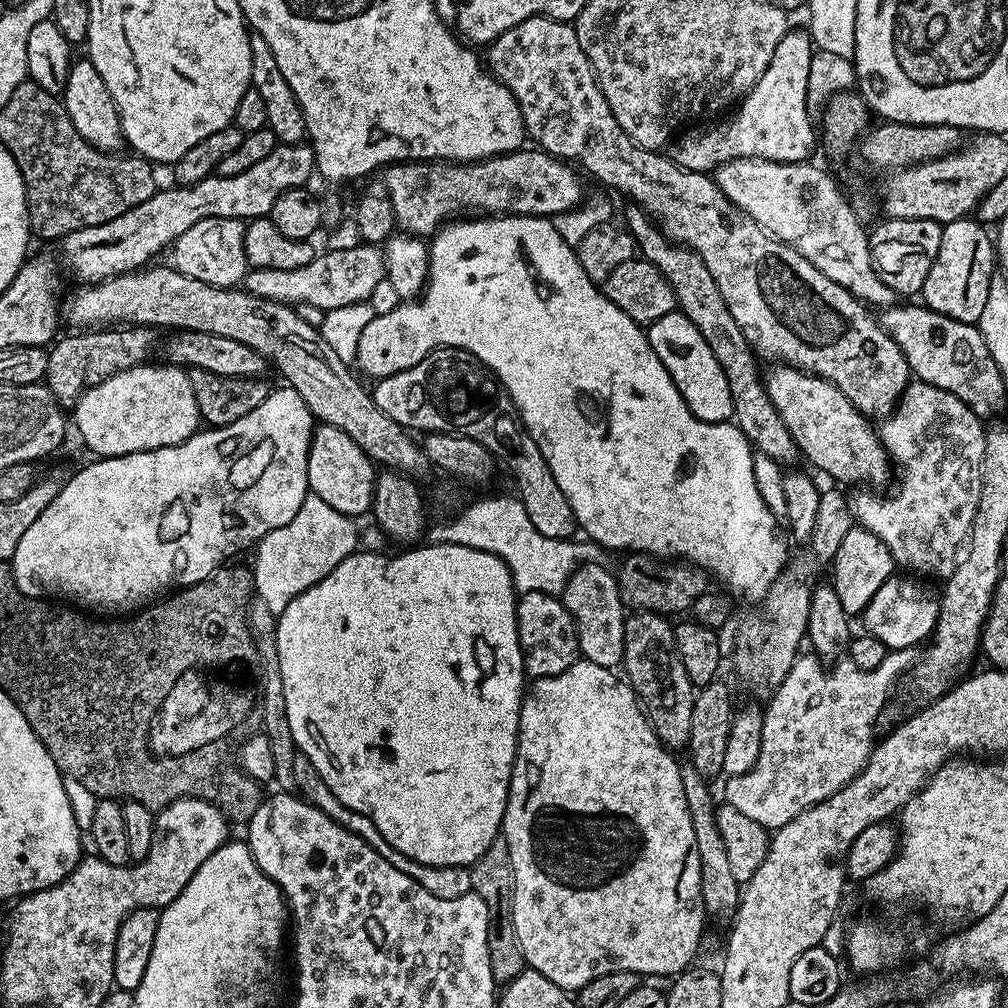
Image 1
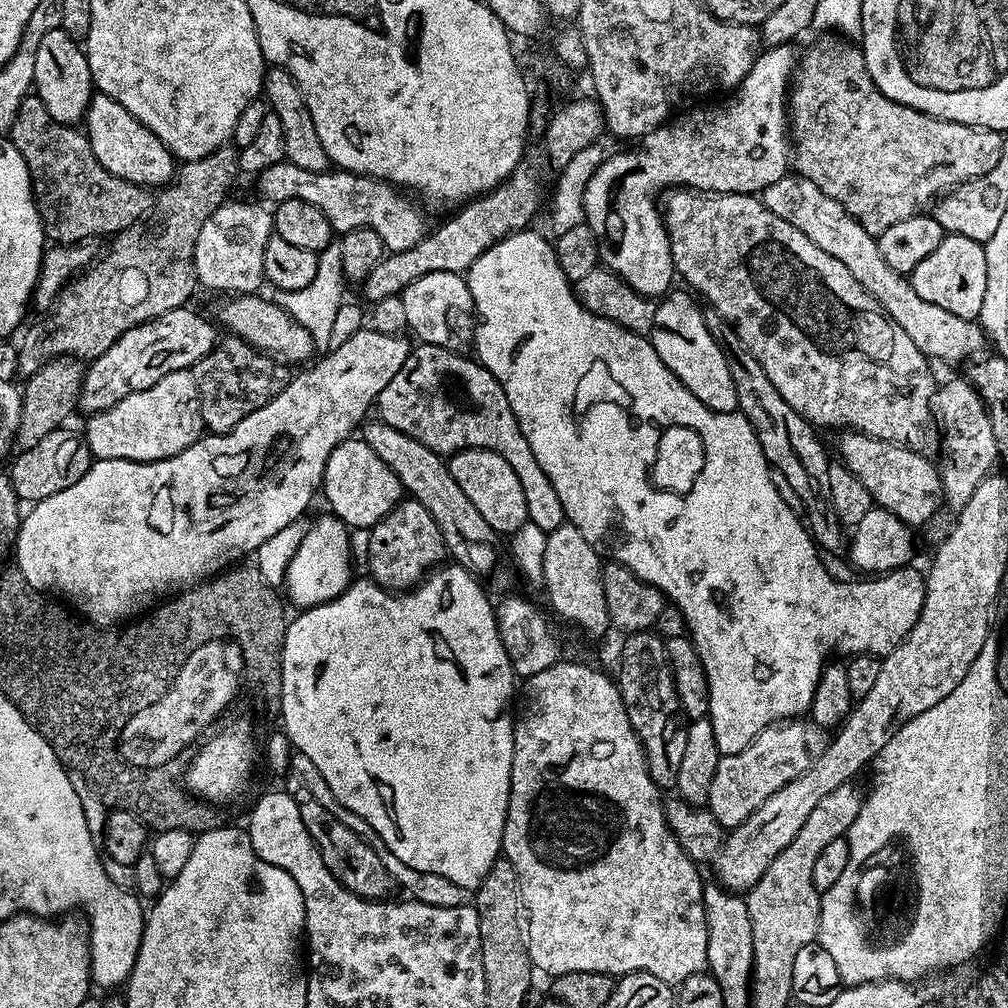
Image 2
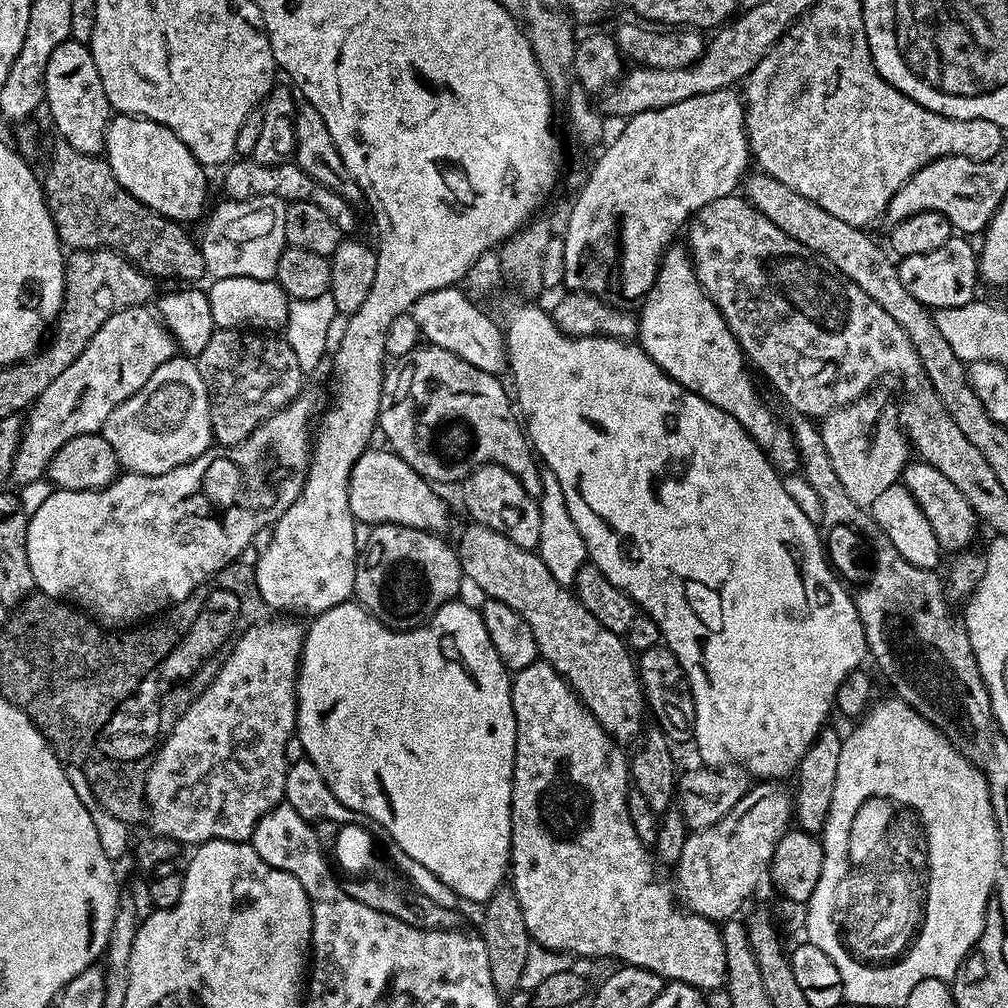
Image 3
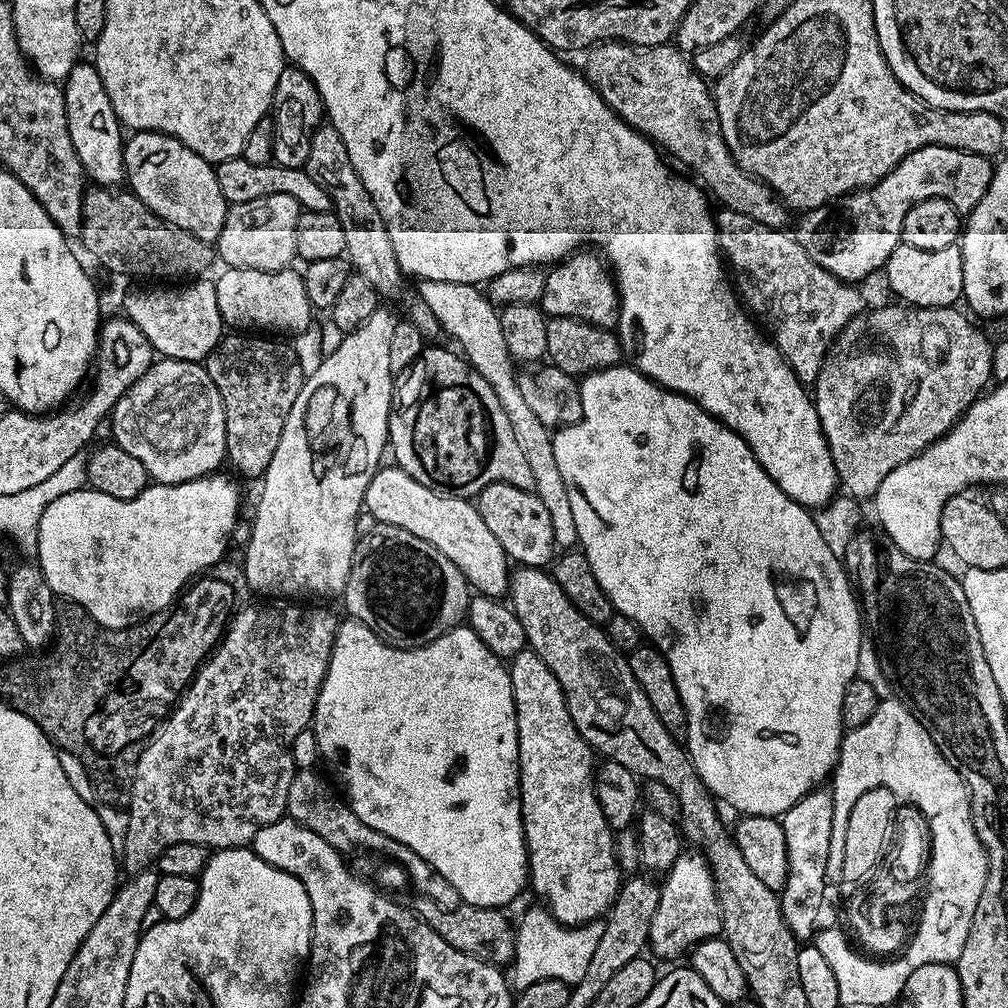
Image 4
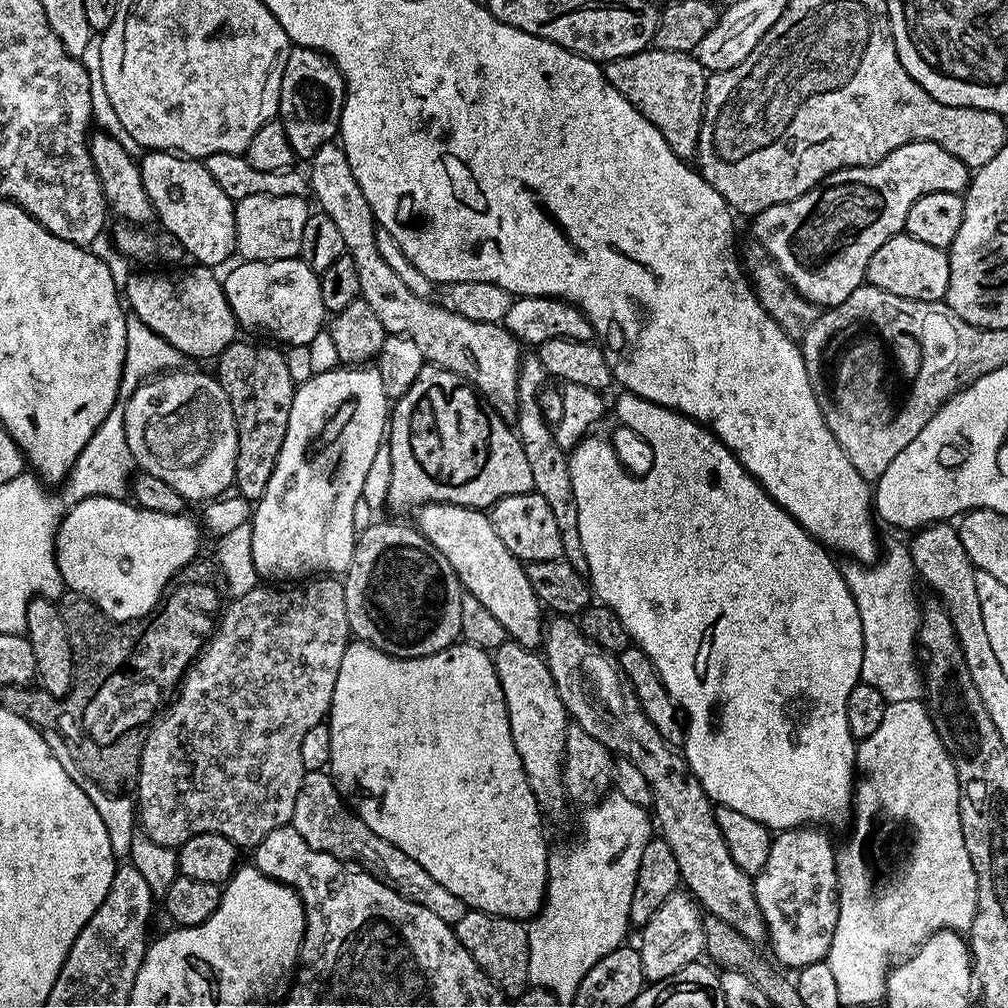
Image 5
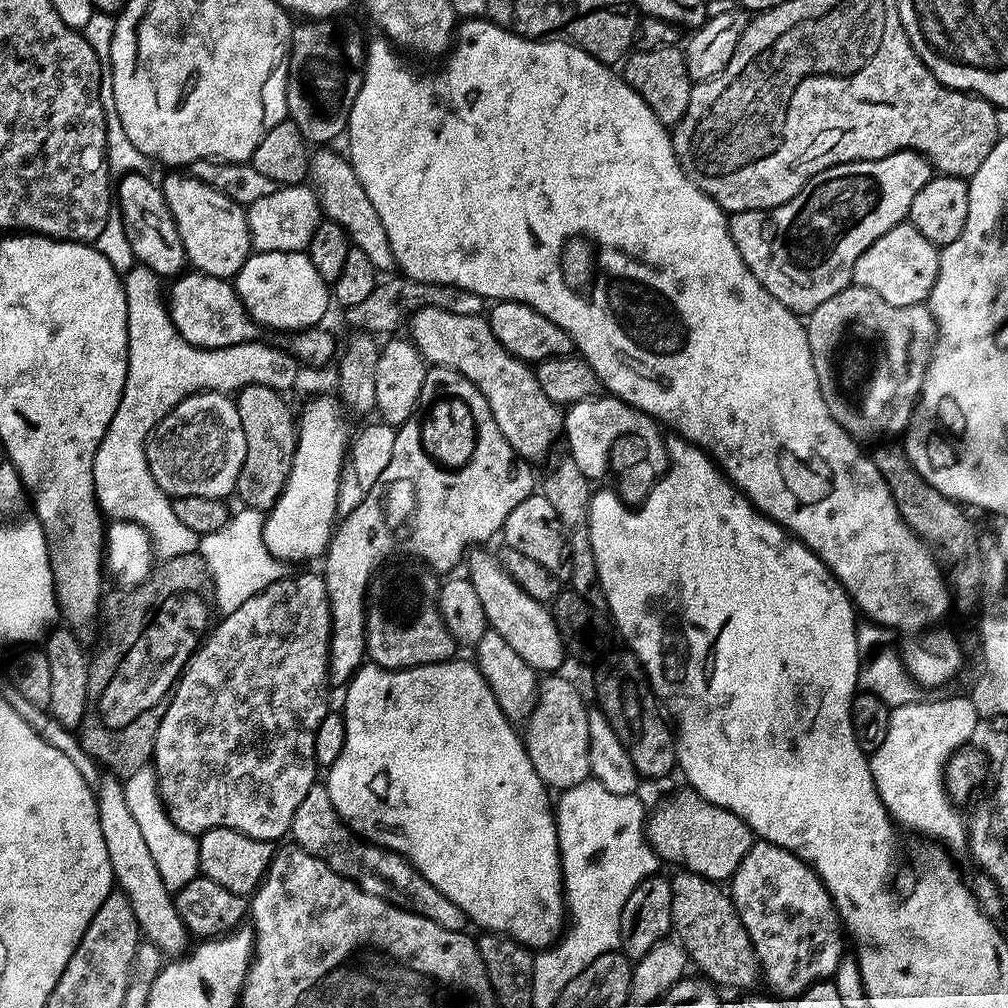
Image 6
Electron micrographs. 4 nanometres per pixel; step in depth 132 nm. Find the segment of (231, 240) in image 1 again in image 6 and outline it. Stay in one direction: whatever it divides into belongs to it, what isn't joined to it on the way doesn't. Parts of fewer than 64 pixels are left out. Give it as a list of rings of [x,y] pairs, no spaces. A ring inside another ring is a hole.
[[[304,184],[277,186],[274,194],[258,198],[258,202],[247,205],[246,211],[252,247],[257,252],[305,251],[322,219],[322,209],[315,191]]]

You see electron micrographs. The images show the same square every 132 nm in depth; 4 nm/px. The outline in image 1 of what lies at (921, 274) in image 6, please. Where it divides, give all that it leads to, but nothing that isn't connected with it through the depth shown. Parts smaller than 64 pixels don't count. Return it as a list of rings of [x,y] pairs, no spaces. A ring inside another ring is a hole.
[[[972,218],[955,220],[943,225],[943,229],[938,258],[934,258],[930,274],[926,274],[923,303],[933,312],[954,318],[958,322],[976,324],[982,318],[982,309],[986,306],[990,282],[994,275],[993,237],[985,225]]]

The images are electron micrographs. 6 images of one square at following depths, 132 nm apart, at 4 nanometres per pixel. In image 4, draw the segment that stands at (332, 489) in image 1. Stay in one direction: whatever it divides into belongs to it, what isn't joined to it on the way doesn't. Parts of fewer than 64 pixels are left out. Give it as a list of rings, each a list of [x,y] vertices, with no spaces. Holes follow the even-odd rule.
[[[398,466],[381,467],[374,474],[370,486],[364,492],[364,508],[381,524],[393,524],[402,530],[410,530],[422,542],[434,546],[468,579],[469,585],[479,595],[504,598],[510,592],[510,561],[498,538],[490,534],[482,514],[471,499],[463,496],[445,496],[433,488],[422,486]]]

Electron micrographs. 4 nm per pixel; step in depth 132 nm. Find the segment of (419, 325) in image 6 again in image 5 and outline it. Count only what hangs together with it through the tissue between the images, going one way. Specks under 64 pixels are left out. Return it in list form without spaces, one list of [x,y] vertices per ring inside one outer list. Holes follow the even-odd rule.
[[[339,143],[323,144],[314,154],[310,161],[310,167],[306,175],[310,185],[311,195],[316,195],[319,211],[326,213],[338,226],[342,234],[342,242],[347,256],[354,258],[354,266],[358,266],[358,286],[362,299],[374,310],[374,315],[382,321],[382,326],[393,336],[405,336],[412,339],[422,350],[425,361],[430,364],[437,364],[440,368],[450,370],[453,374],[463,376],[467,383],[471,384],[477,393],[482,394],[499,415],[505,418],[515,417],[516,414],[516,391],[518,390],[518,374],[520,373],[520,361],[522,359],[522,345],[507,328],[500,324],[483,324],[482,322],[470,322],[470,318],[462,318],[457,312],[440,302],[423,300],[418,294],[411,292],[386,266],[382,254],[378,254],[378,225],[376,215],[372,213],[370,202],[362,194],[358,187],[358,181],[354,178],[354,170],[350,170],[350,162],[346,158],[344,149]]]

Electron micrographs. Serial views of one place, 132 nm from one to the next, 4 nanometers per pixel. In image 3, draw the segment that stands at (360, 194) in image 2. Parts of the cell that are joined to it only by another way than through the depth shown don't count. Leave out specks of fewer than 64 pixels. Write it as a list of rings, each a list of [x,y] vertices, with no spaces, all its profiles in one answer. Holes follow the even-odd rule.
[[[236,158],[223,169],[224,172],[224,196],[230,200],[249,200],[250,198],[262,198],[263,196],[273,196],[285,202],[294,200],[313,200],[330,218],[334,218],[334,226],[338,226],[341,233],[352,234],[356,228],[356,211],[353,205],[342,198],[330,186],[318,184],[306,170],[299,168],[295,162],[279,164],[278,166],[262,166],[250,158]]]

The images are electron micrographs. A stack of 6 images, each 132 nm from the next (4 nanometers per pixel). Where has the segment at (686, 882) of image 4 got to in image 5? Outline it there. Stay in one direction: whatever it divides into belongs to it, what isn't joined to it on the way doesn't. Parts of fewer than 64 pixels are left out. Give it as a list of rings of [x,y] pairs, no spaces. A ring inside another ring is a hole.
[[[677,890],[639,929],[638,947],[645,981],[668,980],[678,970],[697,963],[705,955],[701,909],[687,891]]]

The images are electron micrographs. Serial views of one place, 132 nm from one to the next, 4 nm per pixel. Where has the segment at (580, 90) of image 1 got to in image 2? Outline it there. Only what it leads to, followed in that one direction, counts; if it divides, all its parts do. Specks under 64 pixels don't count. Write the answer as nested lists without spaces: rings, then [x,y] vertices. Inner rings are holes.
[[[678,188],[669,191],[667,196],[668,201],[665,204],[663,201],[662,204],[662,215],[668,231],[675,275],[679,279],[681,276],[689,284],[687,287],[693,293],[701,292],[708,299],[706,301],[707,307],[718,310],[718,314],[722,314],[722,318],[726,318],[726,322],[732,327],[734,334],[738,334],[738,338],[746,346],[746,350],[750,350],[750,354],[754,354],[754,358],[758,358],[758,366],[762,366],[762,370],[766,370],[766,378],[770,378],[770,382],[774,382],[774,390],[778,390],[778,394],[782,394],[782,398],[786,398],[786,402],[790,402],[792,409],[802,419],[807,420],[813,426],[825,424],[828,428],[836,428],[835,430],[845,428],[853,432],[865,432],[868,436],[879,440],[888,440],[891,444],[897,444],[915,452],[932,454],[935,448],[937,451],[938,425],[932,411],[932,394],[938,387],[938,380],[932,377],[933,365],[928,357],[922,354],[922,350],[918,350],[918,346],[914,346],[914,338],[910,338],[910,334],[906,334],[906,330],[902,330],[902,326],[898,326],[898,322],[894,322],[881,310],[879,302],[856,281],[854,274],[850,274],[846,270],[846,266],[842,266],[842,262],[838,262],[838,258],[826,254],[826,250],[822,250],[822,246],[810,242],[810,238],[806,238],[806,234],[802,234],[802,230],[798,230],[798,226],[786,222],[786,218],[778,218],[778,214],[770,211],[759,195],[747,192],[714,192],[709,194],[697,192],[691,188]]]

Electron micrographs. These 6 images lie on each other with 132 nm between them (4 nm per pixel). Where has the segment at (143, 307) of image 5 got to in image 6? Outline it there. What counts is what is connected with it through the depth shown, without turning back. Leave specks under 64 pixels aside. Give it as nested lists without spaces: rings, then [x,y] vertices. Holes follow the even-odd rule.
[[[188,270],[175,277],[171,284],[172,289],[166,292],[168,313],[186,342],[199,348],[225,348],[249,344],[257,339],[258,325],[227,279]]]

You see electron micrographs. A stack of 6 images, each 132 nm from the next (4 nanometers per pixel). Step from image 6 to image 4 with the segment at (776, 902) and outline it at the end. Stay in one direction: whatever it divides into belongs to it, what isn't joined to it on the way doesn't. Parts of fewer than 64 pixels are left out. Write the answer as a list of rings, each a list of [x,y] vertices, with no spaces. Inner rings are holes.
[[[820,786],[807,792],[780,820],[786,834],[786,858],[788,877],[786,886],[778,894],[782,918],[790,926],[797,941],[808,942],[816,936],[820,920],[820,907],[824,904],[827,854],[831,850],[830,830],[834,830],[834,798],[827,787]]]

